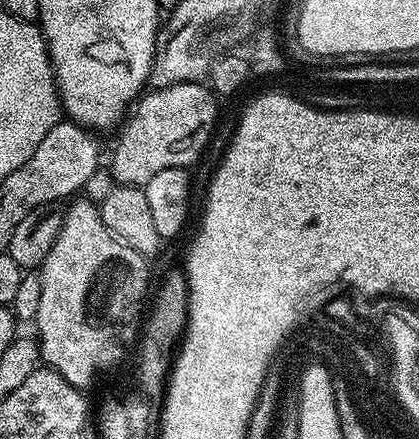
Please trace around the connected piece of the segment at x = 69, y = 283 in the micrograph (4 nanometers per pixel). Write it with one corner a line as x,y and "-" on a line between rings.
77,199
70,209
64,210
65,218
63,219
63,227
59,231
59,237
55,239
55,247
51,247
51,251
47,251
47,259
39,267
41,274
41,282
43,283
43,296
39,299
39,311
37,312
37,319
35,328
37,328
36,336
39,338
41,347
42,362
48,368
54,369
59,375
63,375
63,379
67,383
74,386
76,389
82,391
88,390
88,385
96,379
100,373
105,373
108,369
113,369
125,357
125,352
129,348
136,346
139,341
139,334
143,329
143,309
141,313
141,304
145,301
145,292
149,289
149,265
144,256
135,252
127,243
123,243
114,235
111,230
106,227
101,218
101,210
94,202
88,199

